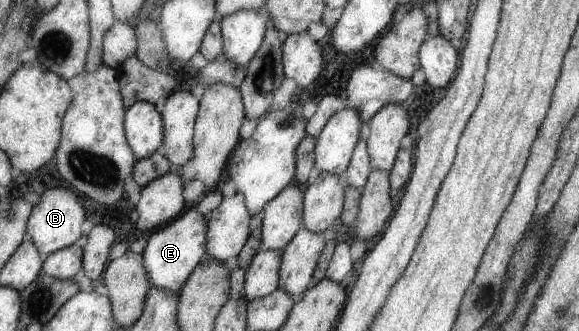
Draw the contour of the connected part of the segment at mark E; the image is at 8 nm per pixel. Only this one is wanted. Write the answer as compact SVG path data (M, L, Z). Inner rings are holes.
M192 206L169 225L164 225L146 236L147 244L142 254L152 285L178 293L189 280L193 270L202 264L208 255L208 222L196 207Z

